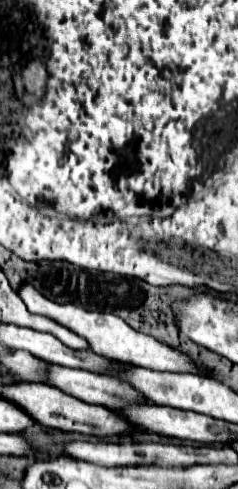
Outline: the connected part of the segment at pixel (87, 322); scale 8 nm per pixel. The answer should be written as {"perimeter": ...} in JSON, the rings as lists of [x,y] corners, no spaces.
{"perimeter":[[[22,287],[22,291],[18,291],[18,295],[26,303],[28,311],[44,315],[44,317],[60,323],[62,327],[74,331],[76,335],[80,335],[82,339],[88,341],[90,351],[94,351],[96,355],[102,355],[102,357],[108,357],[108,359],[116,359],[120,363],[134,363],[138,367],[150,367],[154,371],[190,371],[190,373],[204,375],[202,371],[198,371],[198,367],[194,367],[194,363],[190,363],[186,359],[186,355],[182,355],[180,351],[174,351],[172,347],[164,347],[164,343],[154,341],[154,337],[150,337],[150,335],[142,335],[142,333],[130,329],[116,315],[96,313],[96,311],[86,311],[86,309],[74,307],[74,305],[54,303],[54,301],[46,299],[44,295],[40,295],[38,291],[34,291],[34,287]]]}

